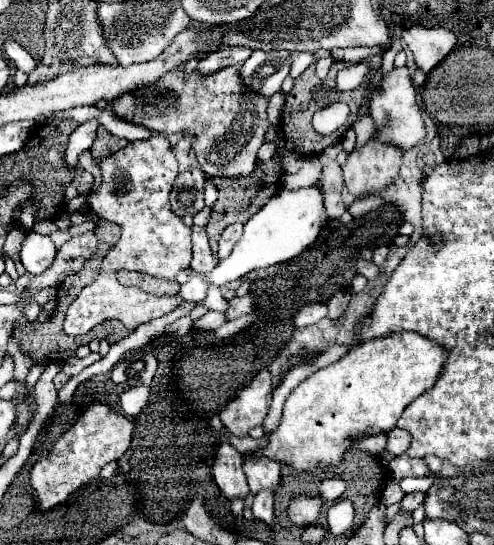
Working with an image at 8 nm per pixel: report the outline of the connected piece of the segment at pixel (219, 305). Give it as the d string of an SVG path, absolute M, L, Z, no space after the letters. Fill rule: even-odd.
M212 286L208 290L208 296L204 300L204 306L208 306L210 310L216 310L216 312L226 312L228 310L228 302L222 298L218 286Z

